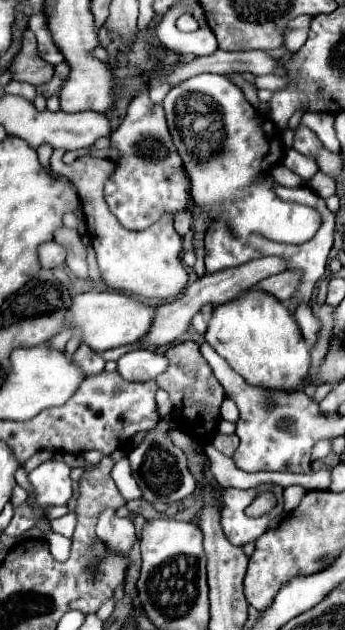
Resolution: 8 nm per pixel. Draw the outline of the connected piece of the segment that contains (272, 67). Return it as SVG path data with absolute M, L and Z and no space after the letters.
M217 51L209 57L197 57L187 65L179 65L175 71L165 75L171 85L177 85L199 73L243 73L249 71L253 75L273 75L279 69L279 61L273 59L265 51Z

